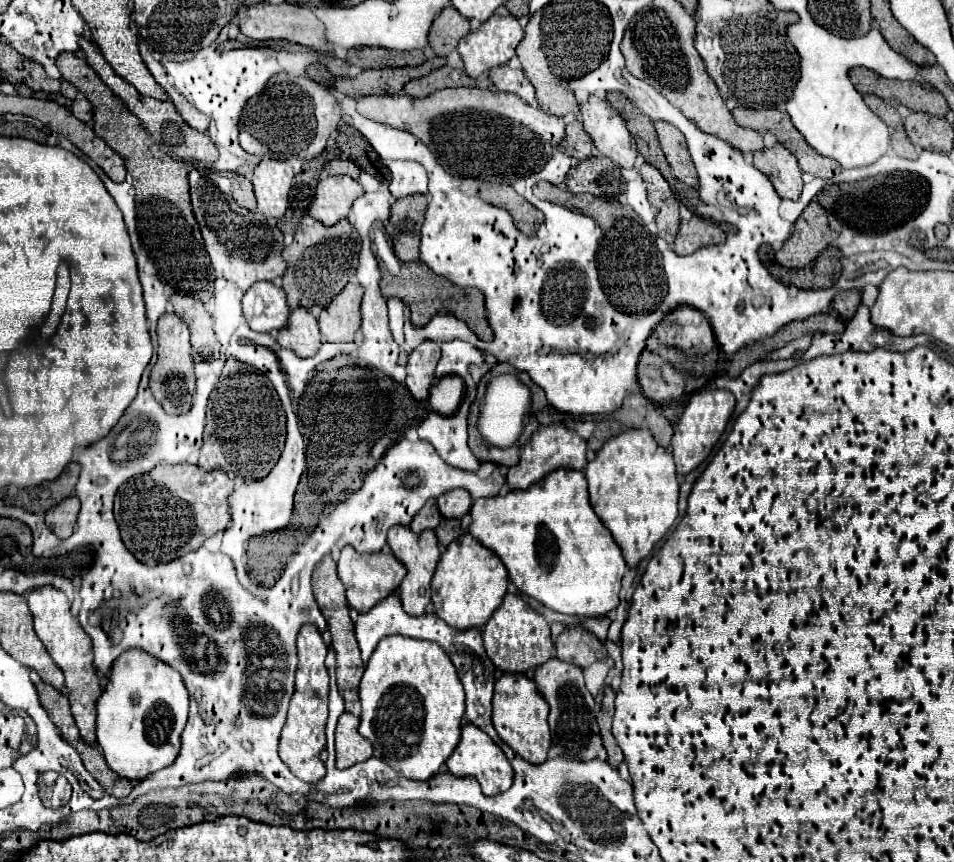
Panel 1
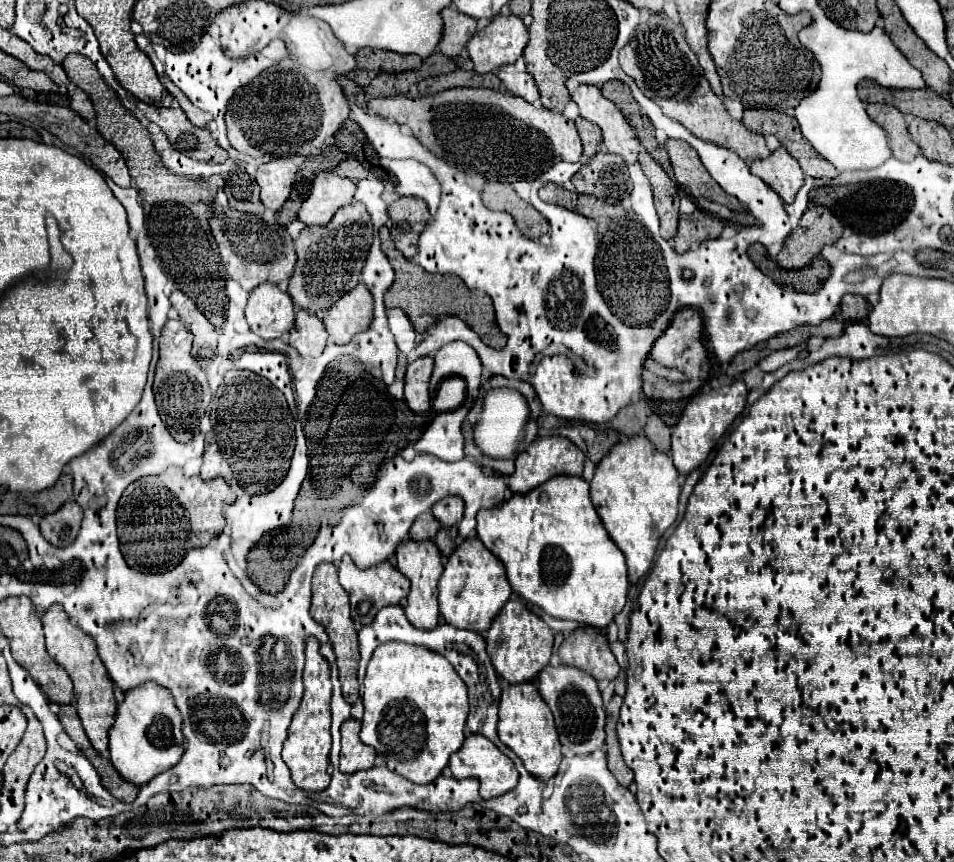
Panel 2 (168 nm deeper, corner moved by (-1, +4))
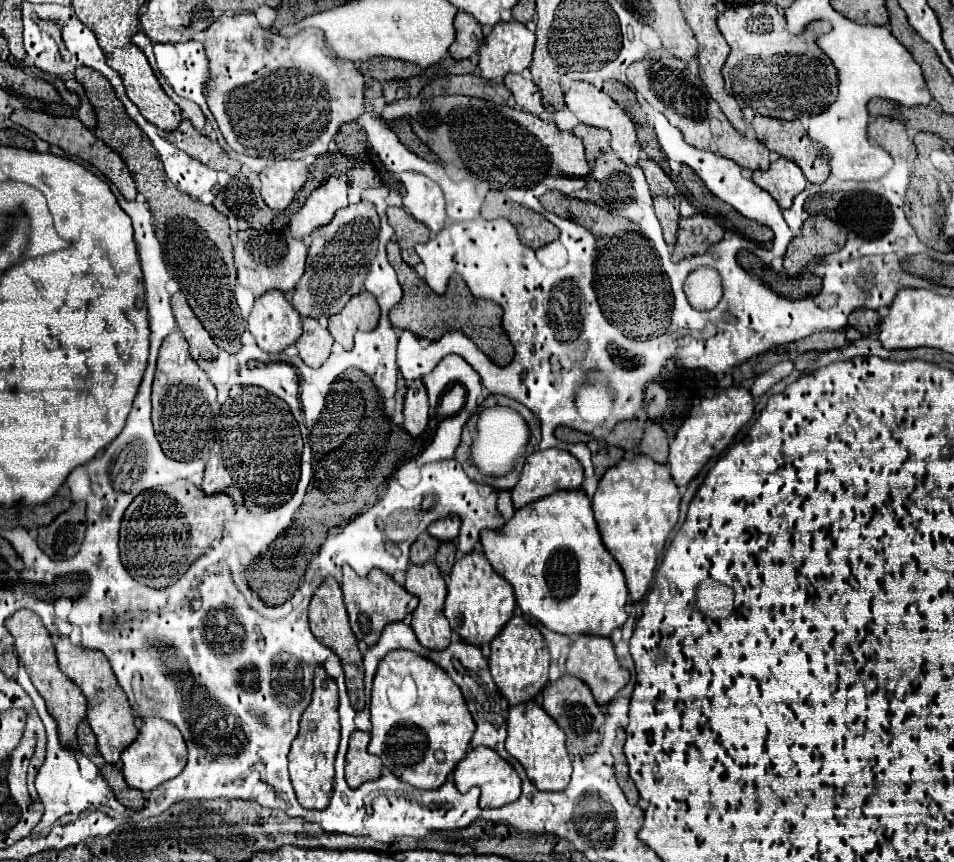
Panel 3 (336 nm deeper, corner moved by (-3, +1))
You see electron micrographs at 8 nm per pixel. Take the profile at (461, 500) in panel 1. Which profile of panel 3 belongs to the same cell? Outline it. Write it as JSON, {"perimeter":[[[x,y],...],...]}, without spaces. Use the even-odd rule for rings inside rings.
{"perimeter":[[[450,515],[450,517],[446,517],[446,519],[440,519],[440,521],[432,523],[432,525],[428,527],[428,533],[430,533],[434,539],[438,539],[438,541],[454,541],[454,539],[458,537],[460,525],[462,525],[462,521],[456,519],[456,515],[454,515],[454,517]]]}

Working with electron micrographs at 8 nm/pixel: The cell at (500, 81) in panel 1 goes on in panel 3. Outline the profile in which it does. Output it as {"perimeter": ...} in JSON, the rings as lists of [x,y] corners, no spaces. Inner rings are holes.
{"perimeter":[[[506,75],[504,85],[512,91],[520,109],[524,109],[532,115],[540,115],[544,111],[540,91],[530,79],[524,79],[522,75]]]}

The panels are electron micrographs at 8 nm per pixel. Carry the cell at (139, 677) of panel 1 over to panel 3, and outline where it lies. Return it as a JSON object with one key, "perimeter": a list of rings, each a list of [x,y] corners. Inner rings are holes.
{"perimeter":[[[158,717],[144,719],[142,727],[140,727],[140,733],[138,733],[138,739],[124,751],[122,763],[124,763],[122,773],[124,773],[126,783],[134,789],[150,793],[152,789],[156,789],[164,781],[180,775],[182,769],[186,767],[184,737],[176,727],[168,725],[164,719],[158,719]]]}

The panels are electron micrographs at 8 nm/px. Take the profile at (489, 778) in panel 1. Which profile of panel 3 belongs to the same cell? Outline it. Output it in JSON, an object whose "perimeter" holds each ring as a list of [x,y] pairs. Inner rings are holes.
{"perimeter":[[[476,747],[470,753],[466,753],[466,757],[456,765],[454,783],[456,783],[456,789],[460,793],[466,793],[470,787],[480,787],[480,791],[482,791],[480,807],[482,809],[504,807],[504,805],[508,805],[520,797],[518,773],[512,769],[512,765],[508,761],[504,761],[496,751],[492,751],[488,747]]]}

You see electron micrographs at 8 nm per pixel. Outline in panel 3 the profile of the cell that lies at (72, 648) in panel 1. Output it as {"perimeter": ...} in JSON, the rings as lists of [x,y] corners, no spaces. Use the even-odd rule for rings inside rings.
{"perimeter":[[[60,637],[60,641],[56,641],[56,655],[58,655],[60,671],[82,689],[82,693],[88,701],[88,717],[86,719],[96,733],[100,753],[104,755],[104,759],[108,759],[108,763],[112,763],[112,765],[120,763],[120,753],[136,739],[138,727],[136,727],[134,715],[130,713],[128,697],[124,695],[124,691],[120,691],[120,685],[116,683],[116,675],[108,663],[108,659],[104,655],[100,655],[100,651],[88,651],[84,647],[72,645],[68,637]]]}

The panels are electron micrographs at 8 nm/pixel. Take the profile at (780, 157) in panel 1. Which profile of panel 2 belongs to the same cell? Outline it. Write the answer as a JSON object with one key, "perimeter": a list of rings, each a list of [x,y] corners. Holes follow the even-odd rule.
{"perimeter":[[[786,148],[774,150],[764,160],[754,160],[750,164],[750,170],[754,176],[762,178],[768,186],[772,186],[788,204],[794,202],[796,192],[804,182],[804,172],[800,164],[788,154]]]}

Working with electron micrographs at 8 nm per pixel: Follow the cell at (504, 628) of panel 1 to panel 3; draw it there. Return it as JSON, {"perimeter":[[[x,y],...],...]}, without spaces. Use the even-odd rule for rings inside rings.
{"perimeter":[[[514,615],[506,627],[494,637],[490,643],[490,673],[494,683],[498,685],[500,693],[508,699],[510,705],[520,705],[532,701],[548,683],[548,667],[550,667],[550,653],[542,633],[526,623],[520,615]]]}

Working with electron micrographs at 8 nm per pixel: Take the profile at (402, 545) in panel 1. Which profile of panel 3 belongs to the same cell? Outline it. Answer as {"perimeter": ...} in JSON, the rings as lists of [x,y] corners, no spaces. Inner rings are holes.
{"perimeter":[[[424,563],[424,567],[410,565],[406,571],[406,591],[418,597],[418,607],[412,613],[412,629],[420,641],[420,645],[442,651],[452,643],[452,629],[448,625],[448,619],[444,617],[444,599],[446,599],[446,583],[442,573],[434,563]]]}

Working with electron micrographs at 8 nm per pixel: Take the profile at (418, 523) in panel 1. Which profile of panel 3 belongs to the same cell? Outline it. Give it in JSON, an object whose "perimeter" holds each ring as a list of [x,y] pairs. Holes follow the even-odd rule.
{"perimeter":[[[424,531],[424,533],[418,537],[418,541],[412,545],[412,549],[410,549],[410,563],[414,563],[414,565],[424,565],[426,561],[432,561],[438,545],[440,545],[440,543],[438,543],[436,539],[432,539],[432,537],[428,535],[428,531]]]}

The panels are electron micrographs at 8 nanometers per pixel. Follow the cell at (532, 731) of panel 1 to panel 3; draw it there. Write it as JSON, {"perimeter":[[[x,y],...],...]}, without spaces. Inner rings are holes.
{"perimeter":[[[528,701],[508,711],[508,739],[506,751],[526,769],[528,779],[542,791],[566,789],[572,775],[572,761],[566,751],[566,735],[558,723],[546,715],[546,711],[536,703]]]}

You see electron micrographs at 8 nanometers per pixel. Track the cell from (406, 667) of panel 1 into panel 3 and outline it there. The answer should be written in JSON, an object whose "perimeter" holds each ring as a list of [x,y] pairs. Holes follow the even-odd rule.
{"perimeter":[[[390,651],[374,677],[372,741],[368,751],[384,759],[384,767],[418,789],[438,789],[466,757],[474,733],[474,719],[460,689],[436,663],[412,651]]]}

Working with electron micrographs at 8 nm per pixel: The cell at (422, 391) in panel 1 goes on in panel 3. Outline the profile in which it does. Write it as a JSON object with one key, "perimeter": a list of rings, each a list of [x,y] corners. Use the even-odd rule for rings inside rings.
{"perimeter":[[[416,379],[404,399],[404,431],[410,437],[420,437],[428,425],[428,395],[424,391],[422,379]]]}

